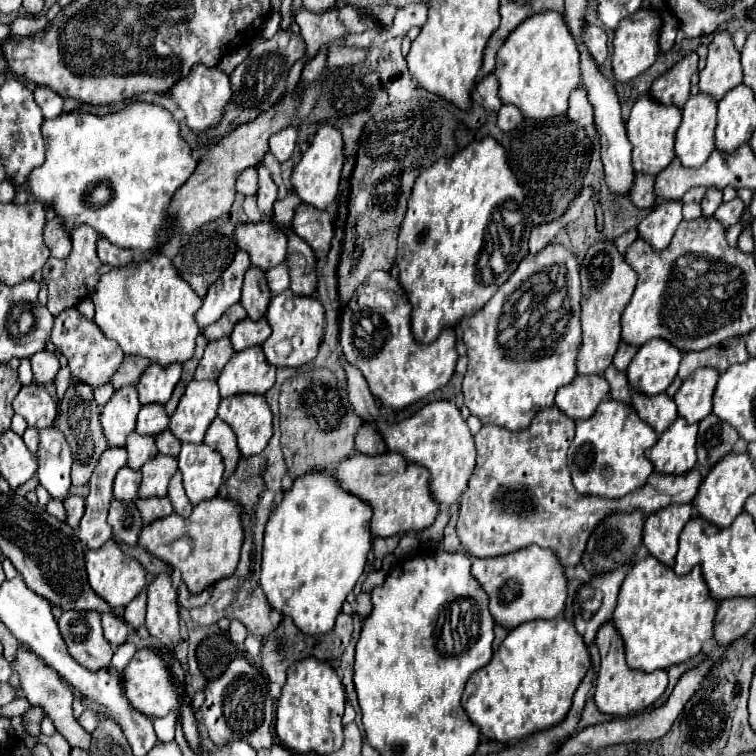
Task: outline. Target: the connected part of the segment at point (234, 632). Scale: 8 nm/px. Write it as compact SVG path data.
M232 620L232 624L230 624L230 638L232 638L232 642L236 642L236 644L240 644L240 642L244 642L244 638L246 638L246 628L244 628L244 624L242 622L236 622L236 620Z

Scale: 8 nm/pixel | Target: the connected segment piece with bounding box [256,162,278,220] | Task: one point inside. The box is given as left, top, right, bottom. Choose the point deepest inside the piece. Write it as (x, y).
(266, 195)

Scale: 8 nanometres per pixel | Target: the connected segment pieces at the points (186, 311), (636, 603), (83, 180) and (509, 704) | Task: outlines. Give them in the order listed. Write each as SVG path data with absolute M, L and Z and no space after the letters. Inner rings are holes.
M162 252L152 254L148 260L144 260L140 264L130 264L126 268L110 270L108 274L104 274L104 278L100 278L98 286L94 288L92 302L96 308L94 322L100 326L104 336L118 342L118 346L124 350L126 356L144 356L158 366L184 364L186 360L192 358L196 338L200 334L200 328L198 328L194 316L196 316L196 310L202 306L202 300L188 286L188 282L184 282L178 276L170 258L166 258Z
M652 556L638 560L620 586L618 606L612 616L626 644L628 666L654 672L694 658L702 650L702 644L714 634L718 604L720 602L710 596L698 568L686 576L678 576L670 566L664 566Z
M132 102L124 110L106 116L94 116L90 112L60 114L54 120L46 120L42 130L46 160L40 168L32 170L28 180L22 184L28 192L28 202L42 202L44 206L52 206L68 234L76 226L92 226L102 238L108 238L120 248L140 248L144 254L150 252L156 246L156 234L168 228L164 208L196 168L192 150L180 138L178 122L172 118L172 114L156 104Z
M564 616L552 620L524 622L508 632L506 640L500 644L492 662L486 664L482 672L476 670L470 676L462 696L462 706L470 716L470 720L476 726L480 726L484 738L502 744L516 742L530 736L532 732L540 732L560 724L566 718L572 706L572 696L578 690L584 676L588 674L588 670L590 670L590 654L588 648L584 646L584 640L576 632L574 622L566 620Z

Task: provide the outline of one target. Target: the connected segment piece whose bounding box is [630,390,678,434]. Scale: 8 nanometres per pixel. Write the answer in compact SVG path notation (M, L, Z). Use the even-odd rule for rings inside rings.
M630 390L632 394L632 406L640 414L644 422L648 422L658 434L662 434L670 422L676 420L676 404L668 394L660 394L656 398L648 398L646 394L640 394L638 390Z

